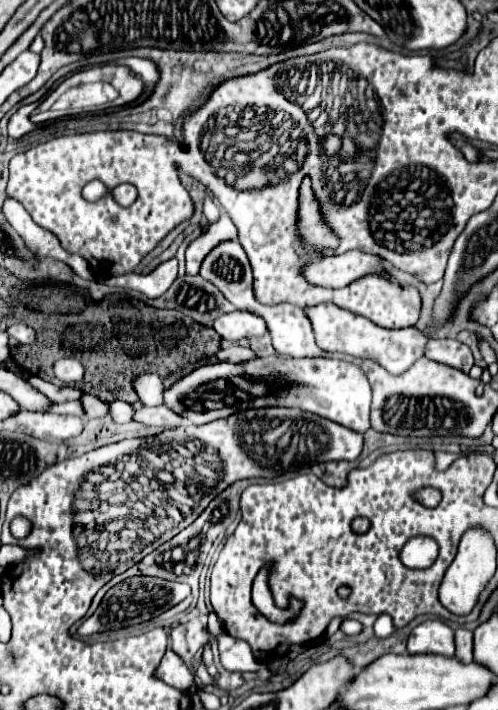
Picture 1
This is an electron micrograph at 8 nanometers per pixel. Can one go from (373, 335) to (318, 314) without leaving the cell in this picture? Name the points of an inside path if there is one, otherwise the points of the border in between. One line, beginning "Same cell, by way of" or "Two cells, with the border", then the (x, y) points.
Same cell, by way of (344, 337)

